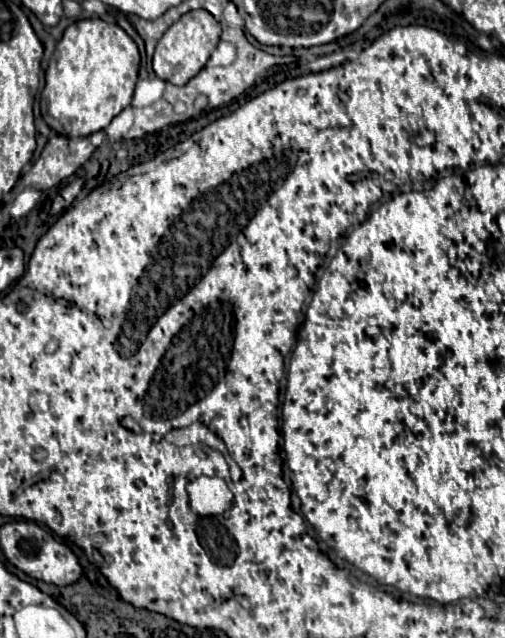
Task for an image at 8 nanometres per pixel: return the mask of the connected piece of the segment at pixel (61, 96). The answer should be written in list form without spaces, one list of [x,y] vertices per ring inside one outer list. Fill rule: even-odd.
[[[99,17],[75,21],[65,29],[63,39],[57,43],[57,49],[45,71],[45,89],[41,91],[39,103],[45,123],[65,137],[87,137],[95,131],[105,129],[111,123],[111,119],[121,113],[121,109],[131,105],[139,63],[141,59],[135,41],[119,25],[105,23]]]

